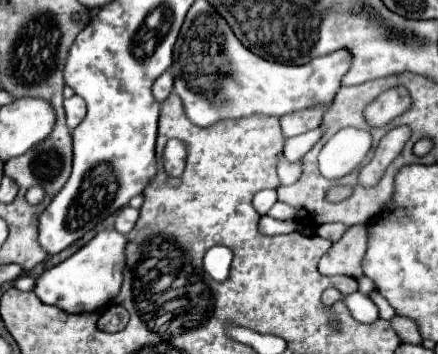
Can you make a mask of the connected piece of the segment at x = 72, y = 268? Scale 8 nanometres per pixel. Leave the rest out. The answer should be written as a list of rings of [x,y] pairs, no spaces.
[[[116,229],[100,231],[88,245],[84,245],[72,257],[44,271],[36,281],[34,293],[42,303],[62,307],[68,313],[84,313],[100,309],[106,303],[110,303],[122,287],[124,265],[126,265],[124,249],[126,249],[126,237],[122,233],[118,233]]]

